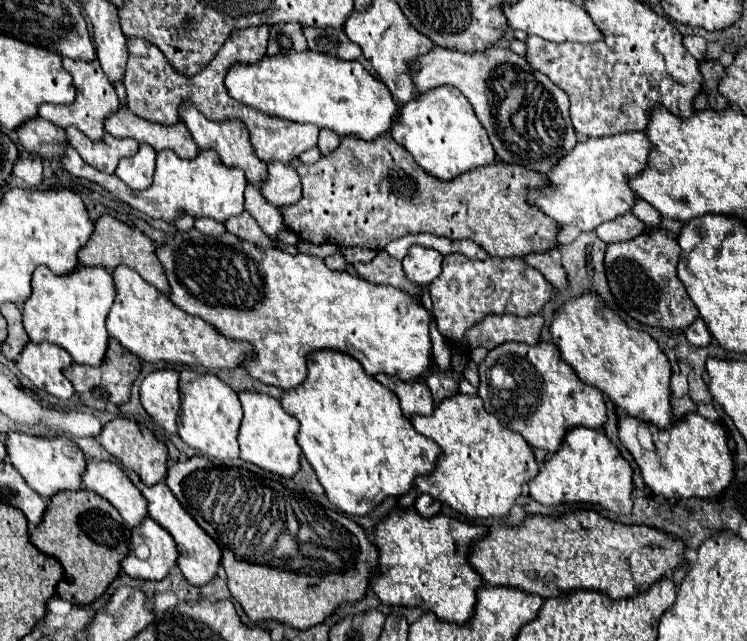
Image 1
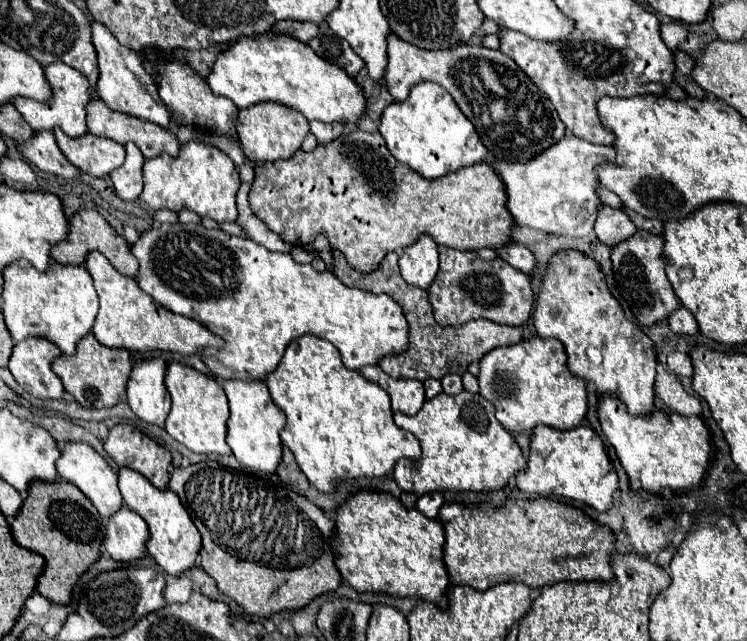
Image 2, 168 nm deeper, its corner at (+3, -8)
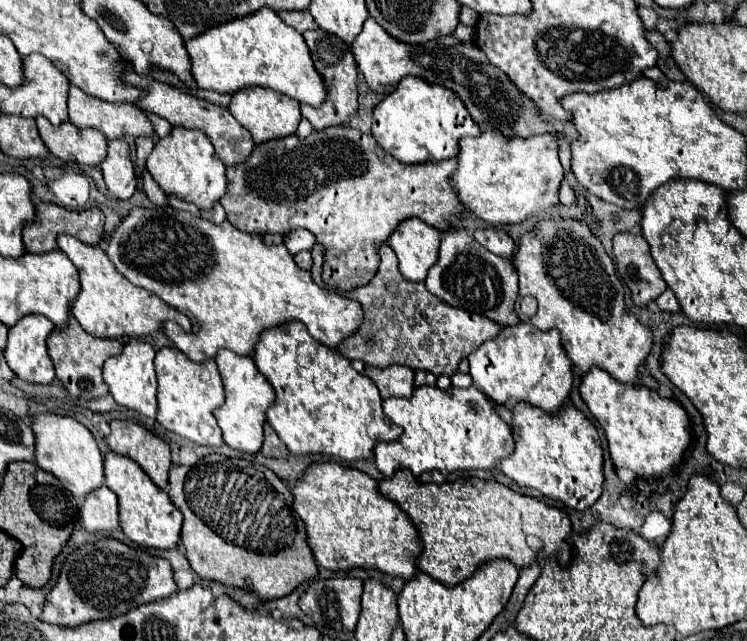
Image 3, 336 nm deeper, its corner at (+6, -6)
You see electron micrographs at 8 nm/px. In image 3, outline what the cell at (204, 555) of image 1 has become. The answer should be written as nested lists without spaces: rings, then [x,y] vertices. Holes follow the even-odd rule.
[[[115,452],[105,454],[105,484],[117,494],[121,508],[121,528],[139,546],[173,550],[181,540],[183,514],[173,506],[167,492],[157,488],[151,478],[131,458]]]

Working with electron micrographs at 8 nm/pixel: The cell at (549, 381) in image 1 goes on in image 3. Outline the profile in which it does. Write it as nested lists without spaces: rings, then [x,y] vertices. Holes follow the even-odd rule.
[[[531,324],[503,328],[501,336],[483,342],[477,352],[469,354],[469,374],[473,386],[487,394],[493,404],[513,408],[517,402],[527,402],[547,414],[557,414],[573,390],[571,360],[567,358],[557,330],[541,332]]]

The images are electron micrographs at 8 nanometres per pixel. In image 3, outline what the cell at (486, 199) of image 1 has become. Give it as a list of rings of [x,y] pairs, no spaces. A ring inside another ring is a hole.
[[[331,126],[331,128],[325,128],[321,132],[313,132],[309,138],[301,140],[297,138],[295,134],[293,136],[287,136],[287,138],[281,138],[281,140],[271,140],[271,142],[265,142],[261,146],[255,146],[253,154],[245,160],[245,164],[241,166],[235,166],[233,170],[227,170],[227,194],[221,198],[221,204],[227,212],[227,218],[229,222],[233,222],[233,226],[237,226],[239,230],[243,232],[249,232],[249,234],[281,234],[285,236],[287,232],[295,230],[295,228],[307,228],[315,234],[317,242],[321,242],[327,250],[325,254],[325,264],[323,264],[323,280],[329,284],[329,286],[335,286],[335,288],[341,288],[341,290],[353,290],[353,288],[359,288],[359,286],[365,286],[375,274],[377,274],[377,268],[379,268],[379,248],[383,242],[387,242],[397,226],[401,222],[405,222],[407,218],[421,218],[425,220],[429,226],[437,228],[439,232],[445,232],[445,230],[453,230],[455,226],[451,224],[451,220],[461,220],[465,212],[469,212],[465,206],[461,206],[459,198],[457,198],[457,190],[455,186],[451,184],[451,176],[453,172],[457,170],[457,158],[449,160],[449,162],[435,162],[435,164],[401,164],[397,162],[395,158],[391,158],[389,154],[385,154],[381,150],[381,146],[377,146],[375,138],[371,134],[363,134],[355,128],[349,128],[349,126]]]

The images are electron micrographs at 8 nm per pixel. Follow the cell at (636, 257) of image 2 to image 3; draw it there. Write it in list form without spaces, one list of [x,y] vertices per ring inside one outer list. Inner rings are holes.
[[[615,234],[613,254],[617,260],[617,270],[631,290],[631,300],[637,308],[647,306],[667,290],[643,234]]]

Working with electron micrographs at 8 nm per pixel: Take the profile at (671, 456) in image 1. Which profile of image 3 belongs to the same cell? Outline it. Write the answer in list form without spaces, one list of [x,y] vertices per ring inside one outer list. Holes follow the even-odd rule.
[[[593,368],[583,376],[579,390],[607,436],[609,452],[617,468],[629,468],[643,480],[657,480],[683,462],[691,444],[691,432],[689,416],[681,404],[661,398],[655,390],[645,386],[621,384],[599,368]]]

